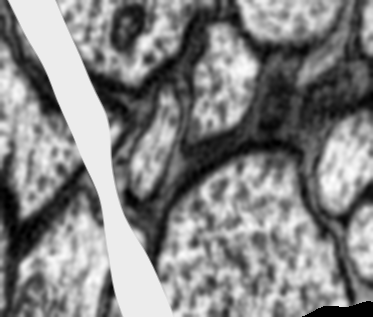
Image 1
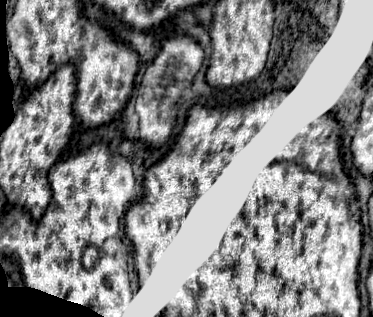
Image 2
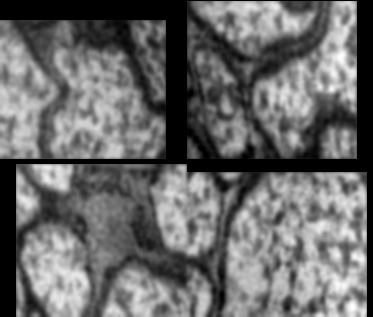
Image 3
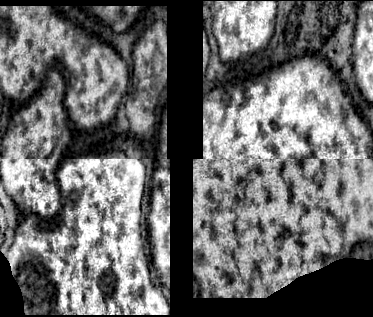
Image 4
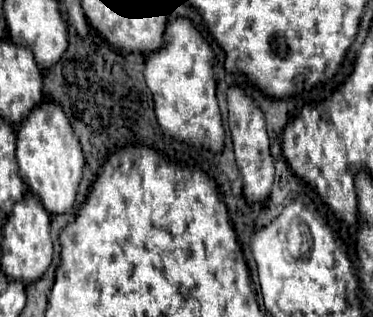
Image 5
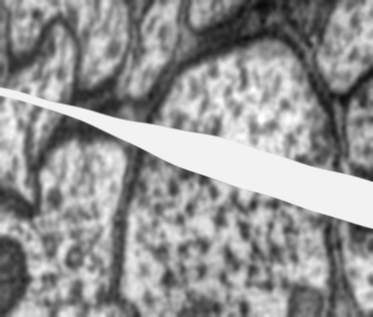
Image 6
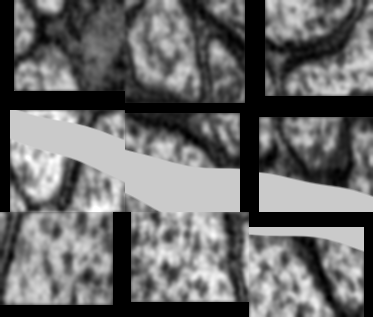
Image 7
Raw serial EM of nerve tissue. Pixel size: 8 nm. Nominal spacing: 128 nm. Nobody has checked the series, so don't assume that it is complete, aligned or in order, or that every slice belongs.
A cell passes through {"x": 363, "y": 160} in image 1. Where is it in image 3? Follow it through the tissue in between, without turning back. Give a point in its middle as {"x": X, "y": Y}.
{"x": 53, "y": 258}

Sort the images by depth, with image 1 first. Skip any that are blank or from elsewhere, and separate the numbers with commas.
1, 5, 7, 3, 2, 4, 6

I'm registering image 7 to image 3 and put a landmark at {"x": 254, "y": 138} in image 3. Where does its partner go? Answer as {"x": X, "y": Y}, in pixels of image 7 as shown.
{"x": 280, "y": 132}

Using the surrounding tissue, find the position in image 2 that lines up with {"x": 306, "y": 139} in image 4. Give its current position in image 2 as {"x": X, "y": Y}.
{"x": 294, "y": 179}

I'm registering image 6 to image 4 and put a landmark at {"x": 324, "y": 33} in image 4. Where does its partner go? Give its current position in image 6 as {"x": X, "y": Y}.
{"x": 298, "y": 33}

